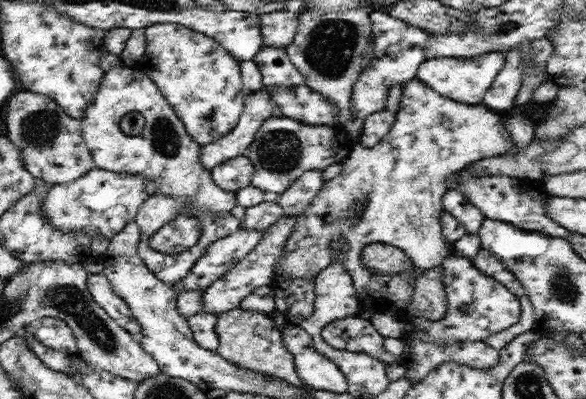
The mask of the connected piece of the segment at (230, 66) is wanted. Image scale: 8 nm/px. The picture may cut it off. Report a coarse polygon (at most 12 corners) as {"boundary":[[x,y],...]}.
{"boundary":[[179,23],[145,28],[138,62],[200,145],[245,99],[240,61]]}

